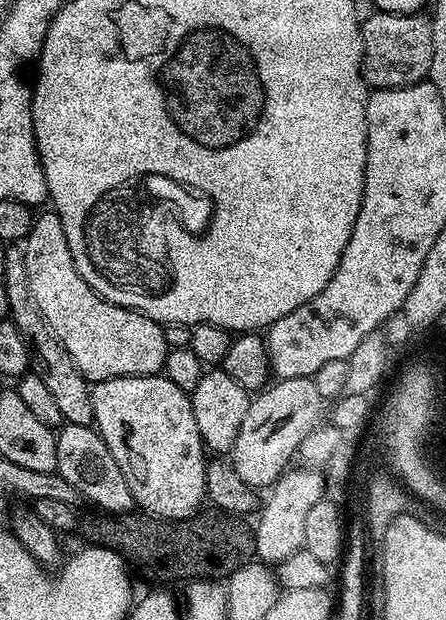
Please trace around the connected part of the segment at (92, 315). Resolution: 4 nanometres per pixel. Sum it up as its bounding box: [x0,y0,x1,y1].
[24,210,168,382]

